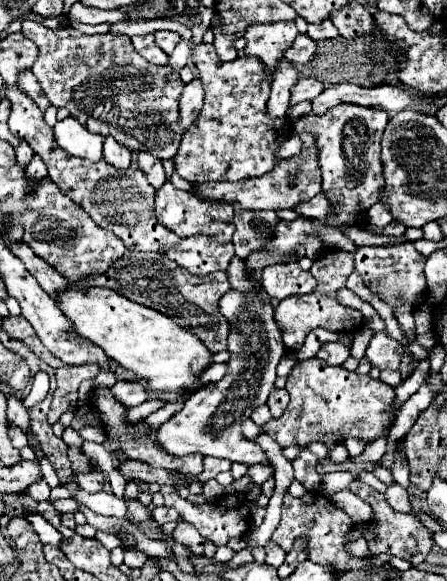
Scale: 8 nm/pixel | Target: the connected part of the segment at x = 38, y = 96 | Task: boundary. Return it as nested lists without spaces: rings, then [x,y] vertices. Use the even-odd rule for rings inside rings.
[[[30,69],[24,71],[24,73],[18,77],[18,85],[20,85],[20,89],[22,89],[24,93],[28,93],[28,95],[32,97],[32,101],[40,107],[40,111],[46,111],[46,109],[50,107],[50,103],[48,103],[44,91],[40,89],[40,85],[38,85],[38,81],[34,79],[34,75],[32,75]]]

